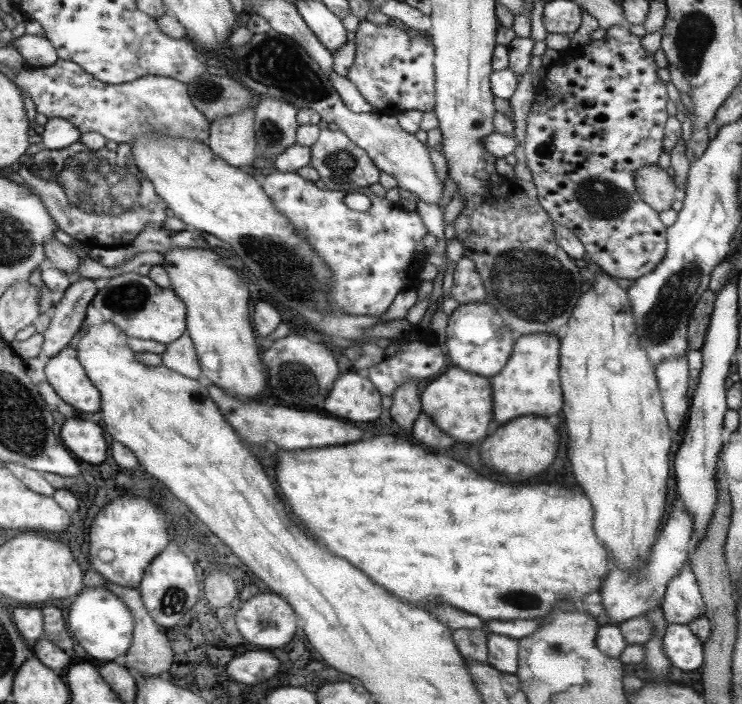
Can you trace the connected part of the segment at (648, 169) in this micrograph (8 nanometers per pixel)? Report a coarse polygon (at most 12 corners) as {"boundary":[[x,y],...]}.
{"boundary":[[658,164],[636,174],[641,199],[656,211],[672,208],[677,187]]}

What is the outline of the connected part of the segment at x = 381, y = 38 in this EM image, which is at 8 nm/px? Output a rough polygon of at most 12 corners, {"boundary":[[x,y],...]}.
{"boundary":[[359,22],[346,78],[375,112],[435,110],[429,32]]}

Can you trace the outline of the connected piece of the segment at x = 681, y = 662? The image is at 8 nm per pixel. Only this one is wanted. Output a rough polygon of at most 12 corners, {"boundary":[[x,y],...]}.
{"boundary":[[668,624],[664,651],[676,672],[705,662],[688,625]]}

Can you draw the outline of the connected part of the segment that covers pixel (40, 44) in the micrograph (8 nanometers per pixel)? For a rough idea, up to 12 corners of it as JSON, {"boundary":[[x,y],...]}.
{"boundary":[[24,34],[13,48],[34,69],[60,60],[45,35]]}

